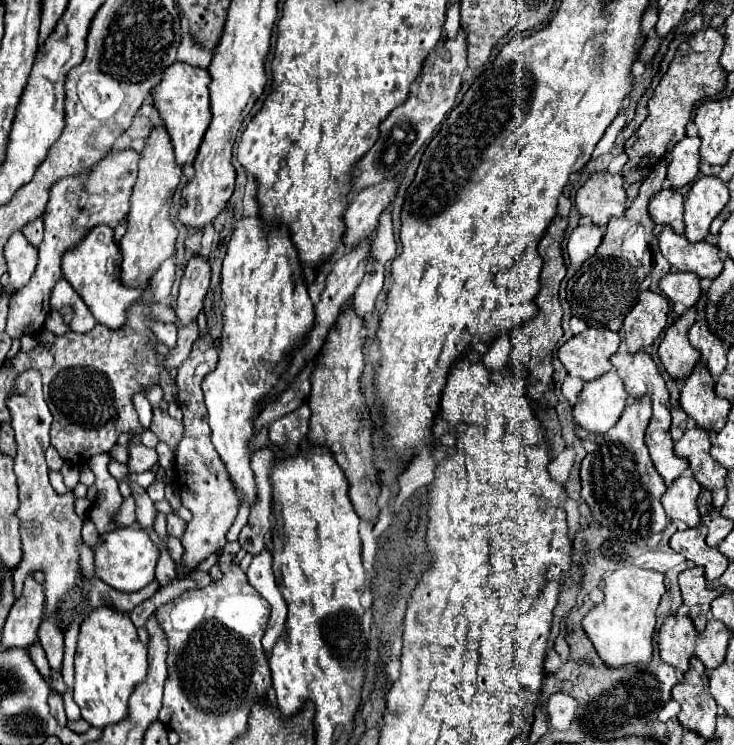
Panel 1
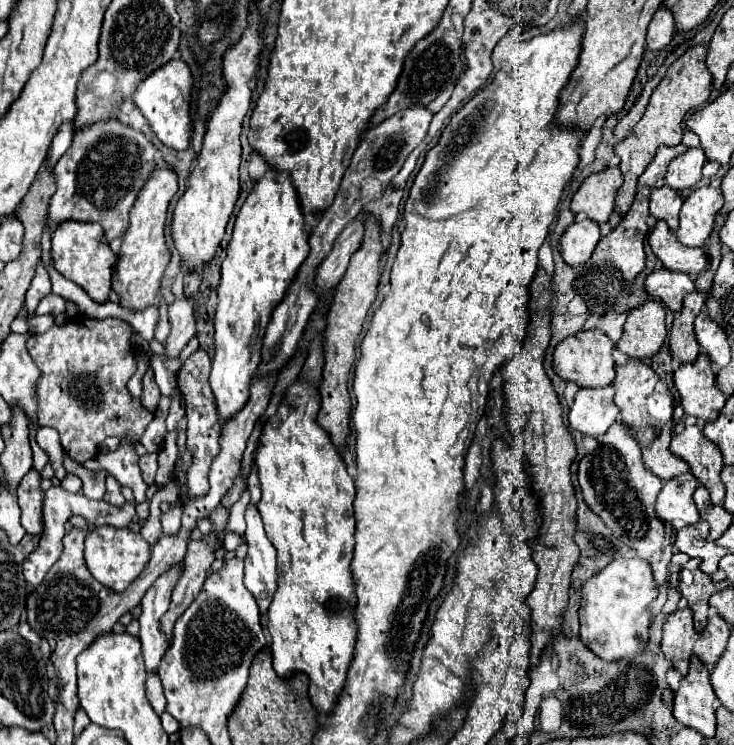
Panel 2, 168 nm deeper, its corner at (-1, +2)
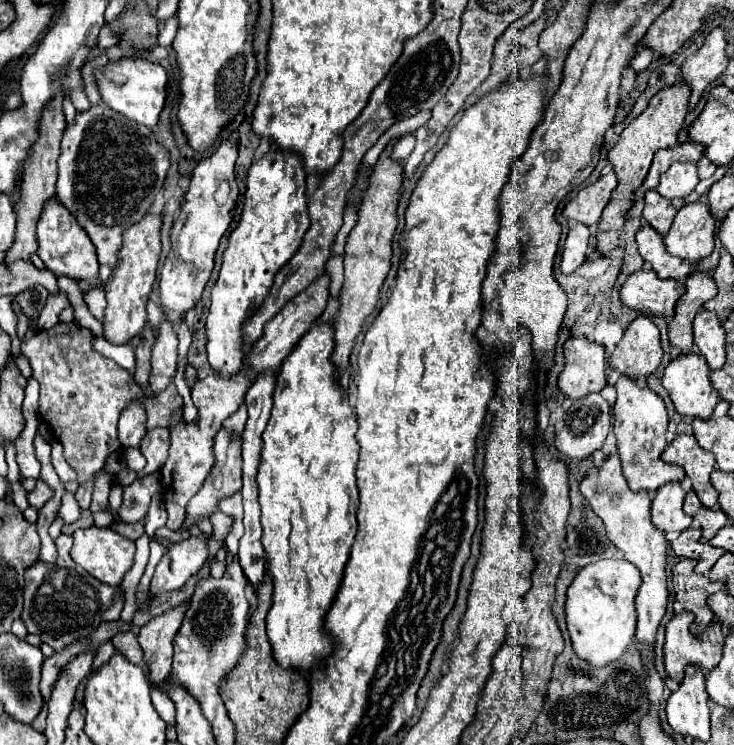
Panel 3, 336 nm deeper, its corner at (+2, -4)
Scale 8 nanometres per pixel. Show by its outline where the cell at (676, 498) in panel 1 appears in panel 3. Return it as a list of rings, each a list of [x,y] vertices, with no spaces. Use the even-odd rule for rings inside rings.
[[[679,481],[667,483],[657,489],[653,505],[651,505],[651,517],[653,525],[661,531],[685,531],[691,527],[693,519],[683,513],[683,499],[687,491],[681,487]]]

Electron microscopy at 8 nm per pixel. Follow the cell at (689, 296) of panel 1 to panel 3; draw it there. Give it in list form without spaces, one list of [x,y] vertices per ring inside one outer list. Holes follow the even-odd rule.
[[[635,271],[621,287],[621,301],[629,309],[671,317],[677,299],[685,293],[685,285],[675,279],[659,279],[655,271]]]

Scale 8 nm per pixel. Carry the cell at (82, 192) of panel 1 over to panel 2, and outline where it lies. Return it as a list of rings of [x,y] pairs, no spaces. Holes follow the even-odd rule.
[[[118,117],[84,125],[76,131],[70,149],[54,167],[58,189],[50,199],[48,217],[54,225],[68,219],[92,219],[102,223],[108,241],[122,239],[128,229],[128,211],[154,169],[156,147],[144,133],[118,121]]]

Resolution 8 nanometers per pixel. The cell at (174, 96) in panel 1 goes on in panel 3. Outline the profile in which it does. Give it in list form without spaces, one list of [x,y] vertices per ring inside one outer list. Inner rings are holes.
[[[121,59],[117,63],[109,63],[103,71],[97,71],[95,77],[105,105],[125,115],[127,119],[143,123],[151,129],[157,125],[157,119],[165,107],[167,81],[169,81],[169,75],[163,65],[147,63],[143,59]]]

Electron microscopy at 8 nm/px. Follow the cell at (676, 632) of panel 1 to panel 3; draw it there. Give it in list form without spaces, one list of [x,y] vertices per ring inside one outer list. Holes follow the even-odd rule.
[[[681,611],[665,625],[665,669],[677,683],[683,681],[685,665],[699,665],[699,637],[689,633],[691,621],[693,615]]]

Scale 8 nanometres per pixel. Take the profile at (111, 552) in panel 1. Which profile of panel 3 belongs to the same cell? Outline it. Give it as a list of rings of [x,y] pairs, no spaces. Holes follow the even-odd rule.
[[[89,527],[89,529],[77,529],[73,533],[75,543],[71,549],[71,557],[77,565],[81,565],[91,577],[99,579],[101,583],[107,583],[111,587],[119,587],[125,573],[133,567],[133,557],[135,557],[135,543],[111,527]]]

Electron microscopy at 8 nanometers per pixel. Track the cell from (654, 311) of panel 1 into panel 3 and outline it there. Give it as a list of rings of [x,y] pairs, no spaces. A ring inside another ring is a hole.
[[[639,315],[629,323],[623,339],[617,343],[609,357],[609,365],[619,369],[623,375],[637,379],[641,375],[651,375],[659,367],[661,357],[663,349],[659,341],[659,329],[649,317]]]

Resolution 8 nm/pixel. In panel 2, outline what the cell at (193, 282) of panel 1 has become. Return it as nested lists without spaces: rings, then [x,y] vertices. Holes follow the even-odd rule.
[[[178,299],[168,307],[168,317],[172,331],[164,343],[164,351],[168,359],[176,359],[186,343],[196,335],[196,321],[194,321],[194,301],[192,299]]]

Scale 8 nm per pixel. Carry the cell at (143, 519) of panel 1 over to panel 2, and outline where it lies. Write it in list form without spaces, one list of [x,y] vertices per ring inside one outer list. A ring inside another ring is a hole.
[[[128,435],[120,439],[120,445],[114,453],[100,453],[94,459],[82,463],[88,471],[102,471],[106,469],[110,475],[114,475],[122,485],[128,485],[134,491],[134,497],[138,503],[146,501],[146,483],[140,477],[138,467],[138,453],[136,453],[136,441]]]

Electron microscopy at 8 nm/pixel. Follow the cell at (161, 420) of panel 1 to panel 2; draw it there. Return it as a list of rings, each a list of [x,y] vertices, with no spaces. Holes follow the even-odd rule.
[[[146,369],[144,377],[142,377],[142,403],[152,411],[156,413],[156,407],[158,407],[158,401],[160,401],[160,389],[154,381],[154,371],[152,369]]]

